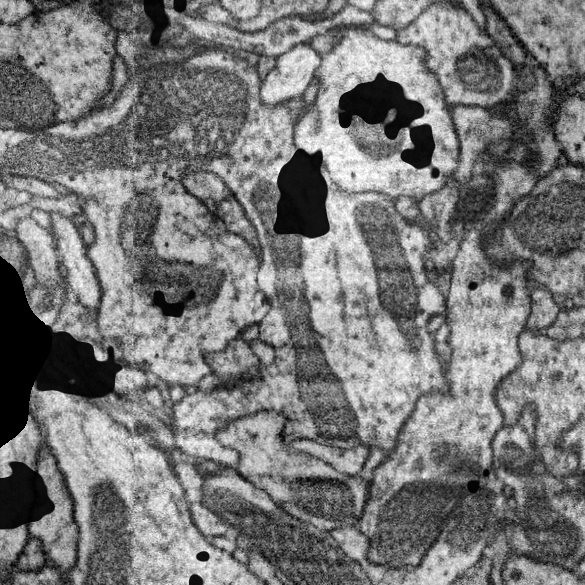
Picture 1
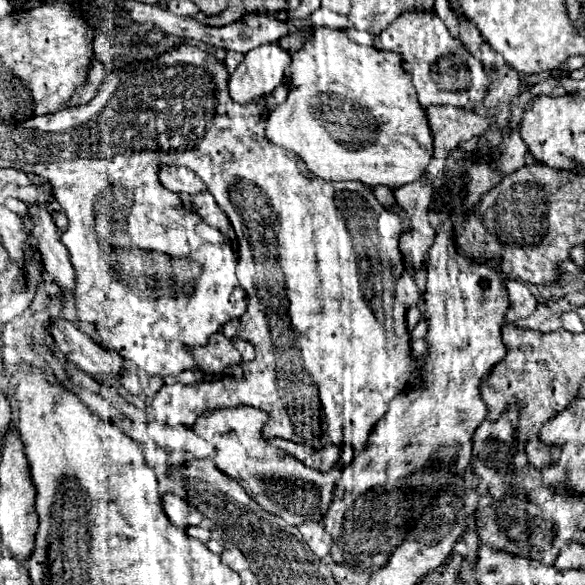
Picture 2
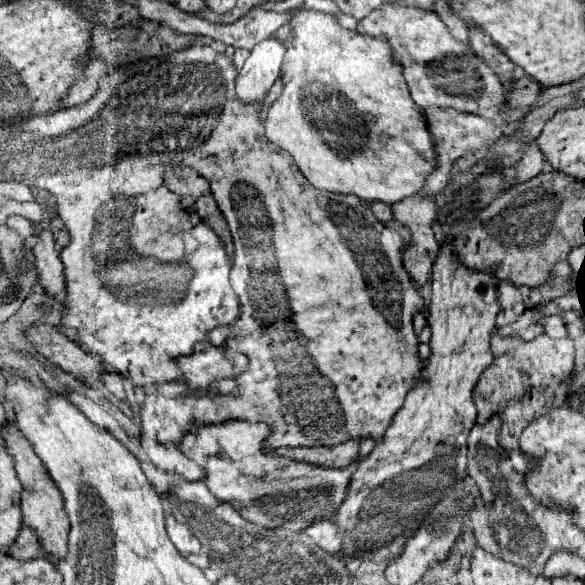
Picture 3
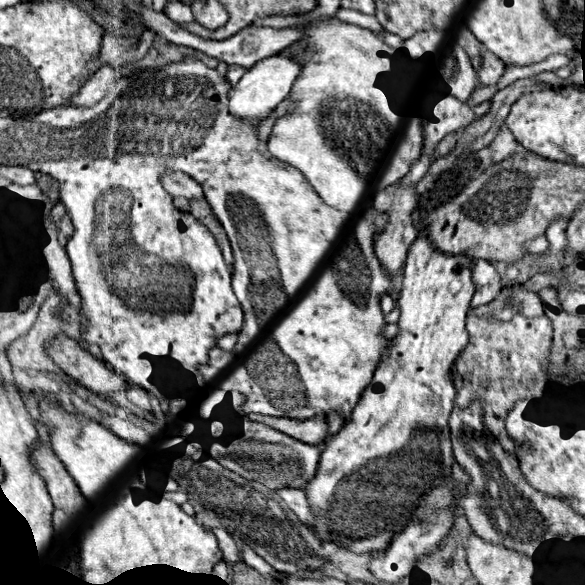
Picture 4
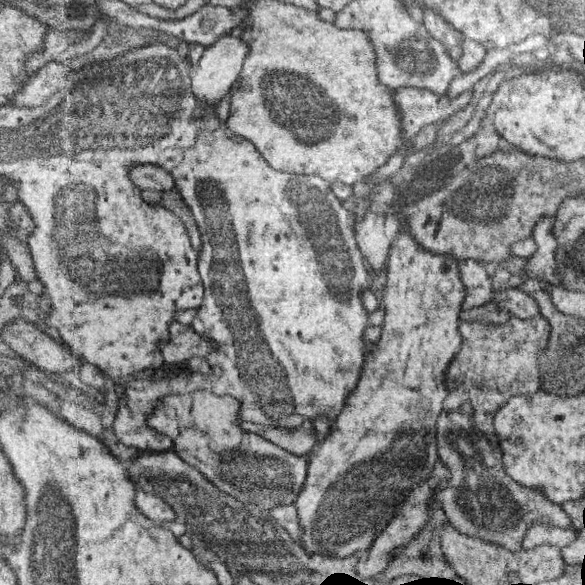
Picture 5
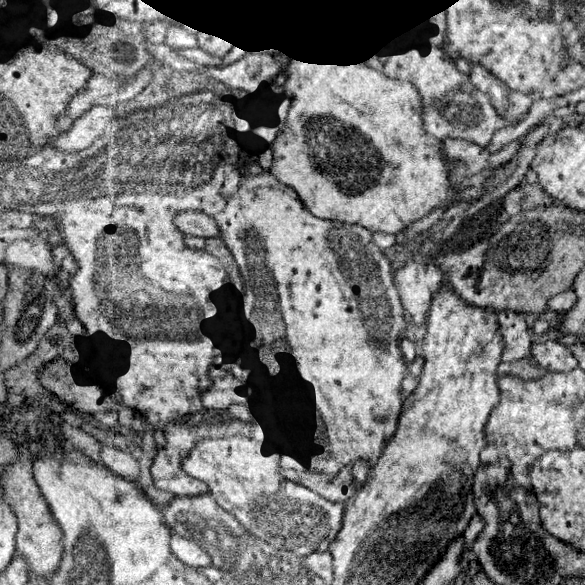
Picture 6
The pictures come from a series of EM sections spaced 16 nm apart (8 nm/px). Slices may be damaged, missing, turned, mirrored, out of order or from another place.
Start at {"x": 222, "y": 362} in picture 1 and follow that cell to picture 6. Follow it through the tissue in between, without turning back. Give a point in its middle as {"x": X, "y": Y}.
{"x": 227, "y": 390}

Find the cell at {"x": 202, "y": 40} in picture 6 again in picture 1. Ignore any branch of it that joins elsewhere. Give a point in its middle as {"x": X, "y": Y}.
{"x": 244, "y": 4}

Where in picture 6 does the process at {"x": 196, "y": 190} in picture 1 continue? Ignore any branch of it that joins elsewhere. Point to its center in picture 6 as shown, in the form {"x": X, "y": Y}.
{"x": 194, "y": 224}

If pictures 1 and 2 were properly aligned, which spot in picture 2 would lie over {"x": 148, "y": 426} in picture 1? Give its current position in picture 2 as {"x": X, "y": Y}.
{"x": 123, "y": 413}

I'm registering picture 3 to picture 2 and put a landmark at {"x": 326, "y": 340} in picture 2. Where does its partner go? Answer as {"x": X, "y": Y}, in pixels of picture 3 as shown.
{"x": 341, "y": 344}

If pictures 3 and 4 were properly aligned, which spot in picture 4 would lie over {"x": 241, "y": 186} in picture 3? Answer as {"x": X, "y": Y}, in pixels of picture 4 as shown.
{"x": 237, "y": 194}

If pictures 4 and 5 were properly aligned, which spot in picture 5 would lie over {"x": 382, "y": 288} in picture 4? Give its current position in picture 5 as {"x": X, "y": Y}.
{"x": 366, "y": 283}

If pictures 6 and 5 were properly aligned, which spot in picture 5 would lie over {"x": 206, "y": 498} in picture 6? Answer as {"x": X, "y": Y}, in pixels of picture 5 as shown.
{"x": 169, "y": 452}

